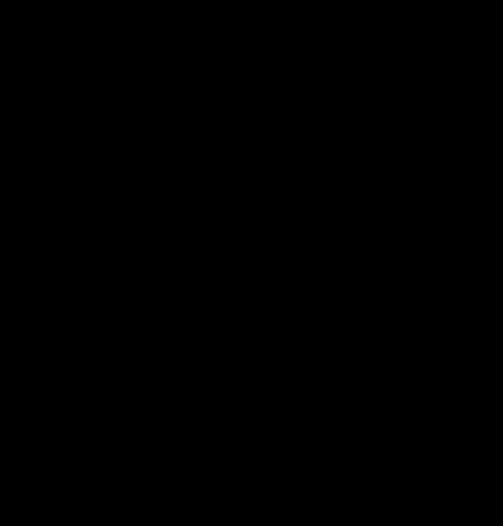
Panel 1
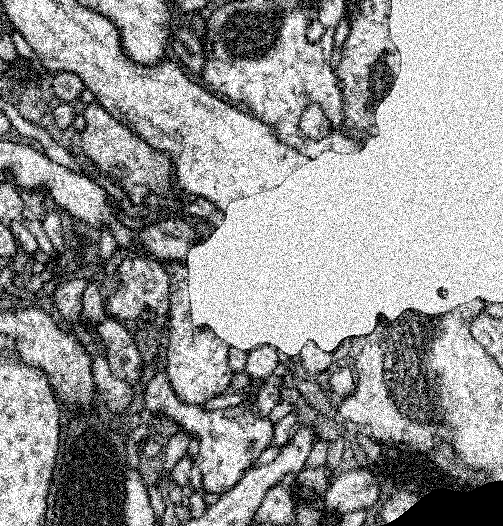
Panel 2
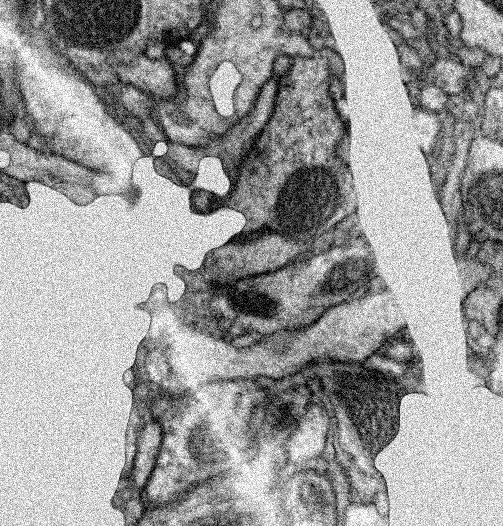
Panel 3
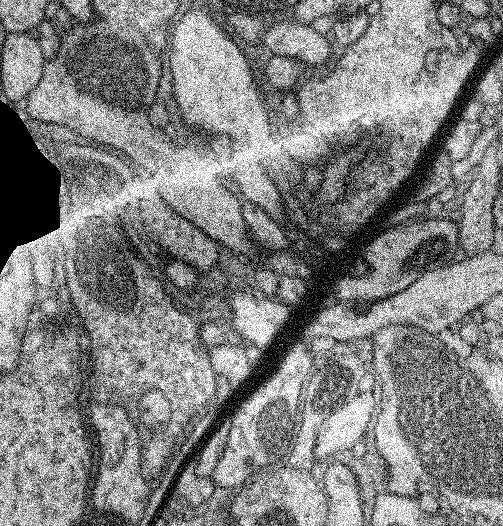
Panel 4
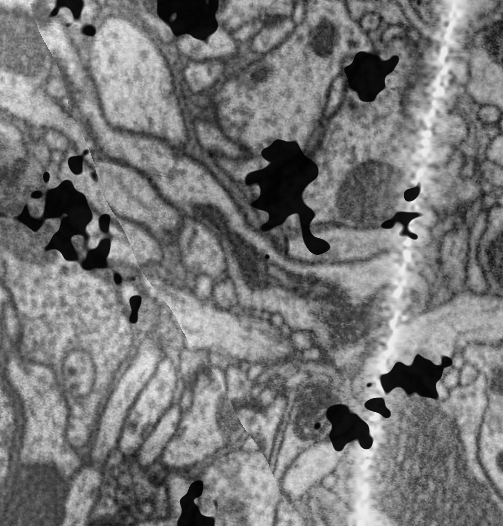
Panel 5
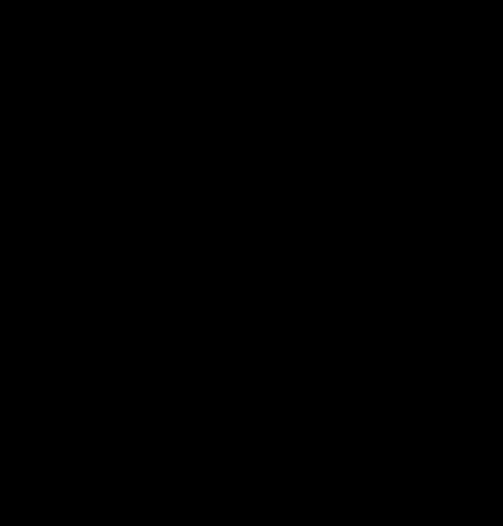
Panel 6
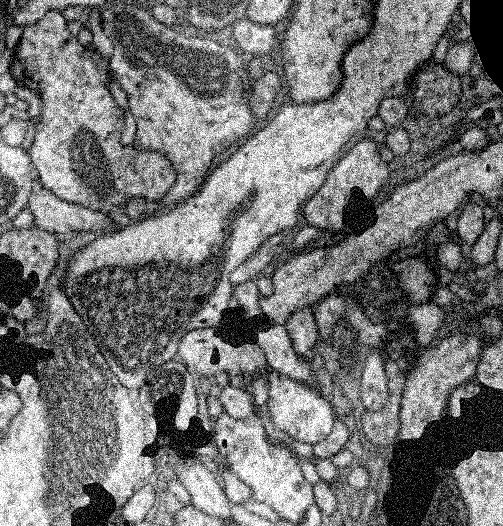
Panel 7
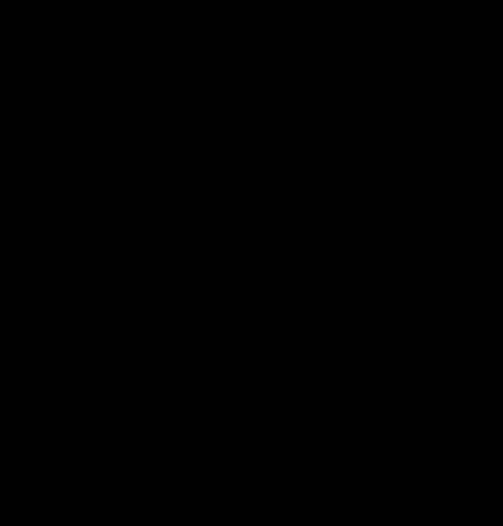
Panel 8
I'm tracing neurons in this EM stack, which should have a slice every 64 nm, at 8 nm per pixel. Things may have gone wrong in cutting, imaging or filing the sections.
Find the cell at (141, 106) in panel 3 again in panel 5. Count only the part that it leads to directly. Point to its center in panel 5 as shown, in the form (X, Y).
(198, 77)

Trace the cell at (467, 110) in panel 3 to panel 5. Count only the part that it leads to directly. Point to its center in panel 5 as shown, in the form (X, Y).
(486, 169)

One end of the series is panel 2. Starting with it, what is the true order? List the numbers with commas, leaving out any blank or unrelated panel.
2, 7, 5, 4, 3

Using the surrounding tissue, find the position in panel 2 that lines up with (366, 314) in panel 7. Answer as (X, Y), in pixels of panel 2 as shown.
(120, 285)

